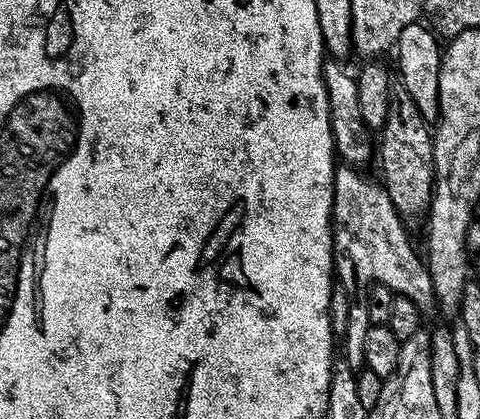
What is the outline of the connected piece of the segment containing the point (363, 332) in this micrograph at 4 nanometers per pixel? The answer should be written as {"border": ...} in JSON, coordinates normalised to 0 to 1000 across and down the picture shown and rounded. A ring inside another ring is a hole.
{"border":[[[717,389],[700,396],[694,418],[694,637],[698,661],[721,687],[729,718],[723,785],[715,802],[719,842],[715,859],[738,885],[756,881],[760,869],[760,814],[775,773],[756,716],[758,685],[779,680],[865,680],[885,685],[894,635],[860,597],[852,578],[846,530],[815,484],[800,439],[758,422],[750,401]]]}

